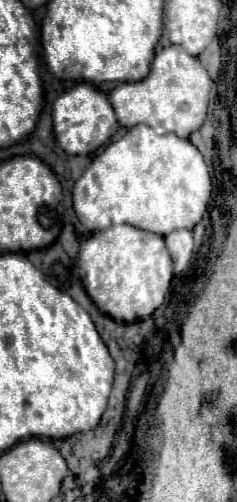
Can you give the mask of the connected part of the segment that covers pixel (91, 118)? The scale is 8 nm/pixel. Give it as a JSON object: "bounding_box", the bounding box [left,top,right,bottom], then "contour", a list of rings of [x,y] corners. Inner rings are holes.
{"bounding_box":[51,83,119,155],"contour":[[[79,83],[67,93],[59,95],[53,103],[51,115],[53,115],[53,129],[57,143],[69,155],[89,155],[97,151],[111,139],[111,135],[119,127],[111,103],[107,101],[107,95],[89,83]]]}

